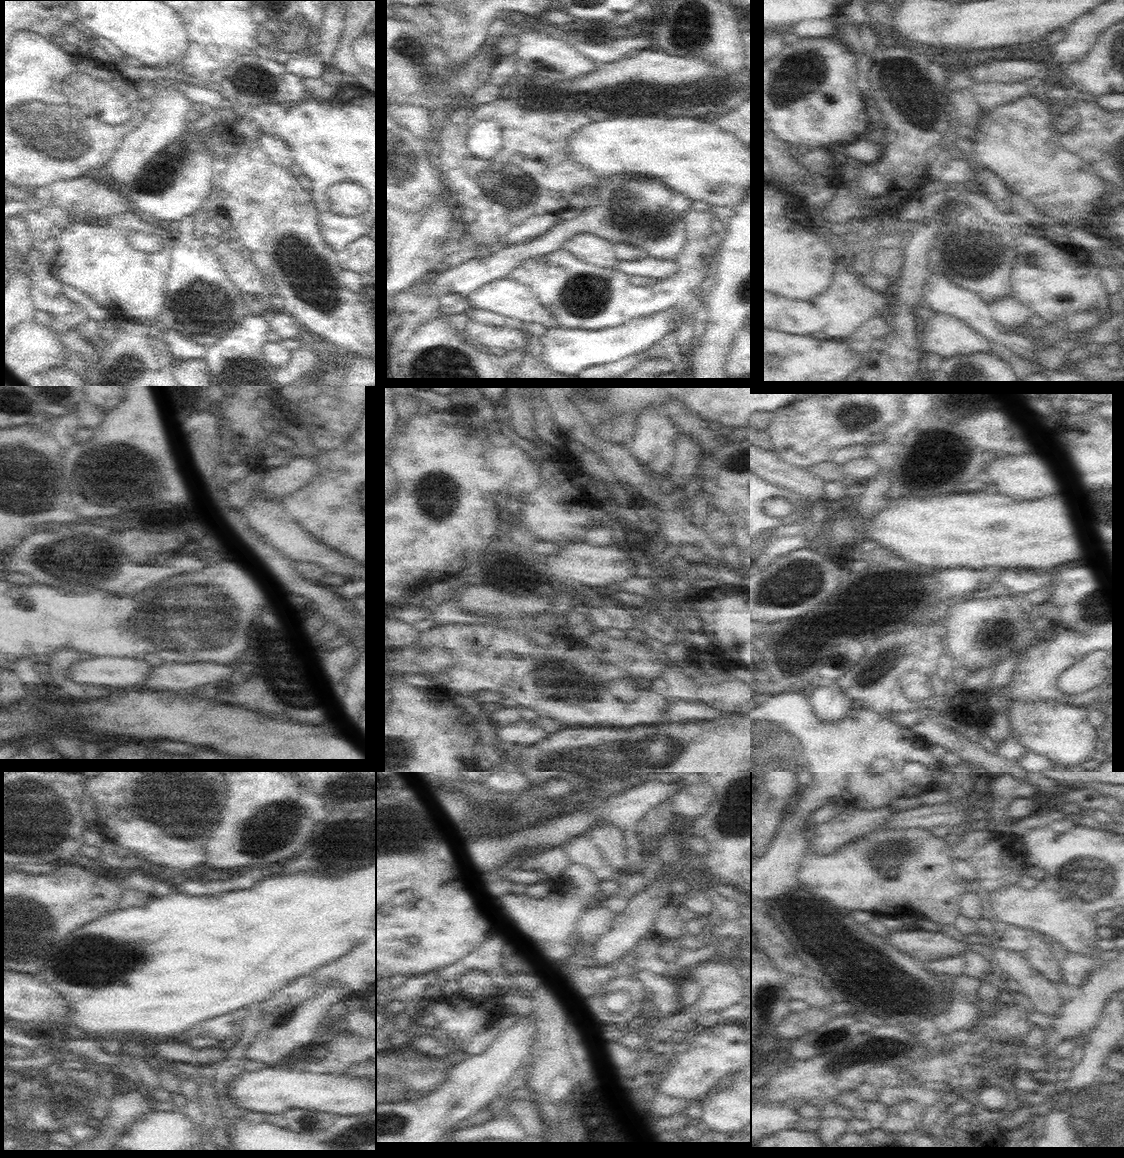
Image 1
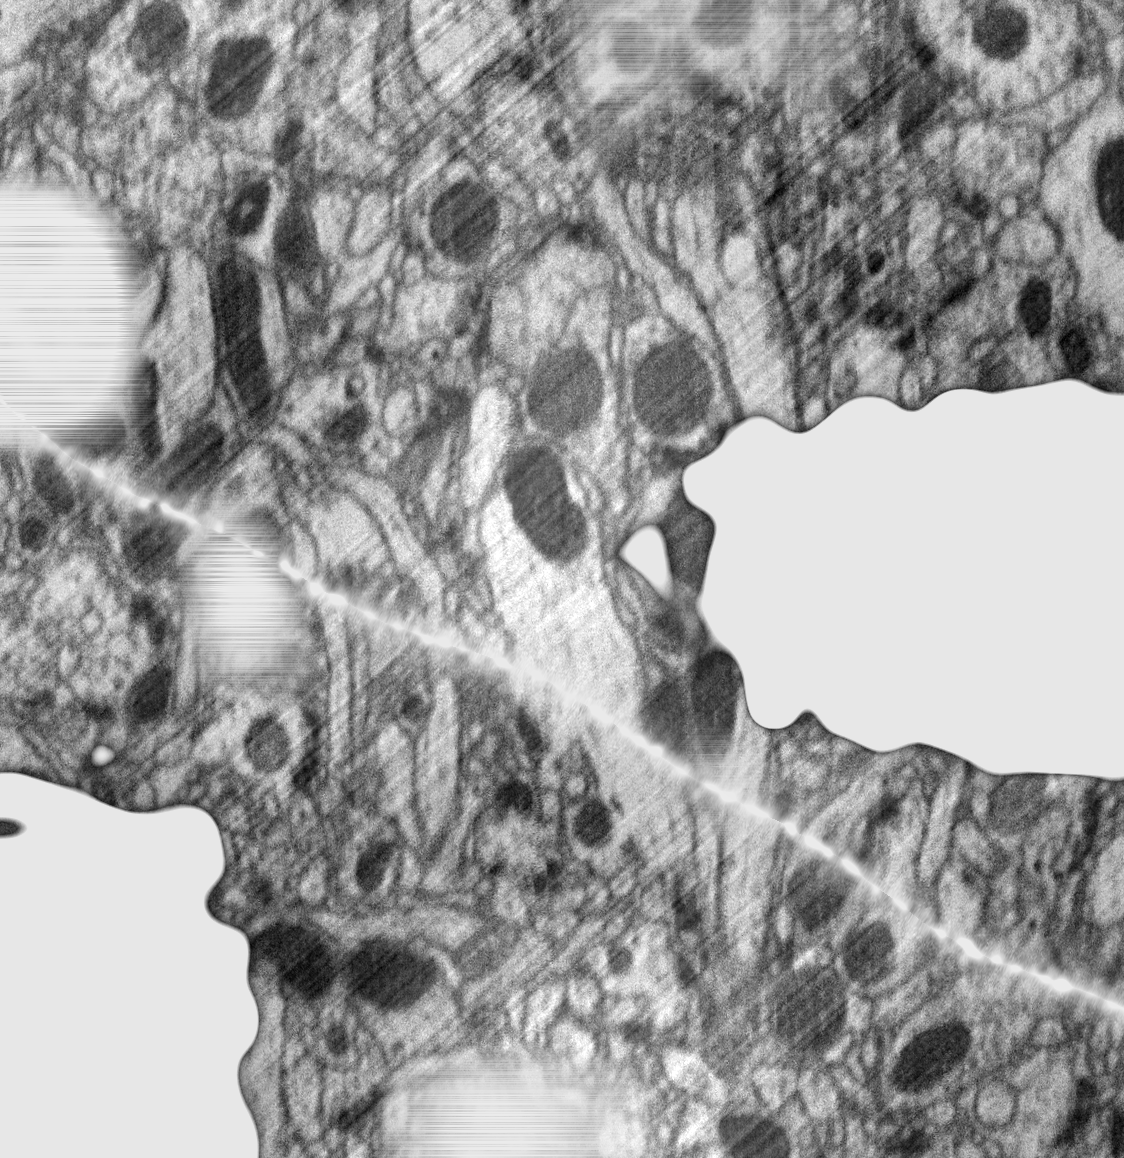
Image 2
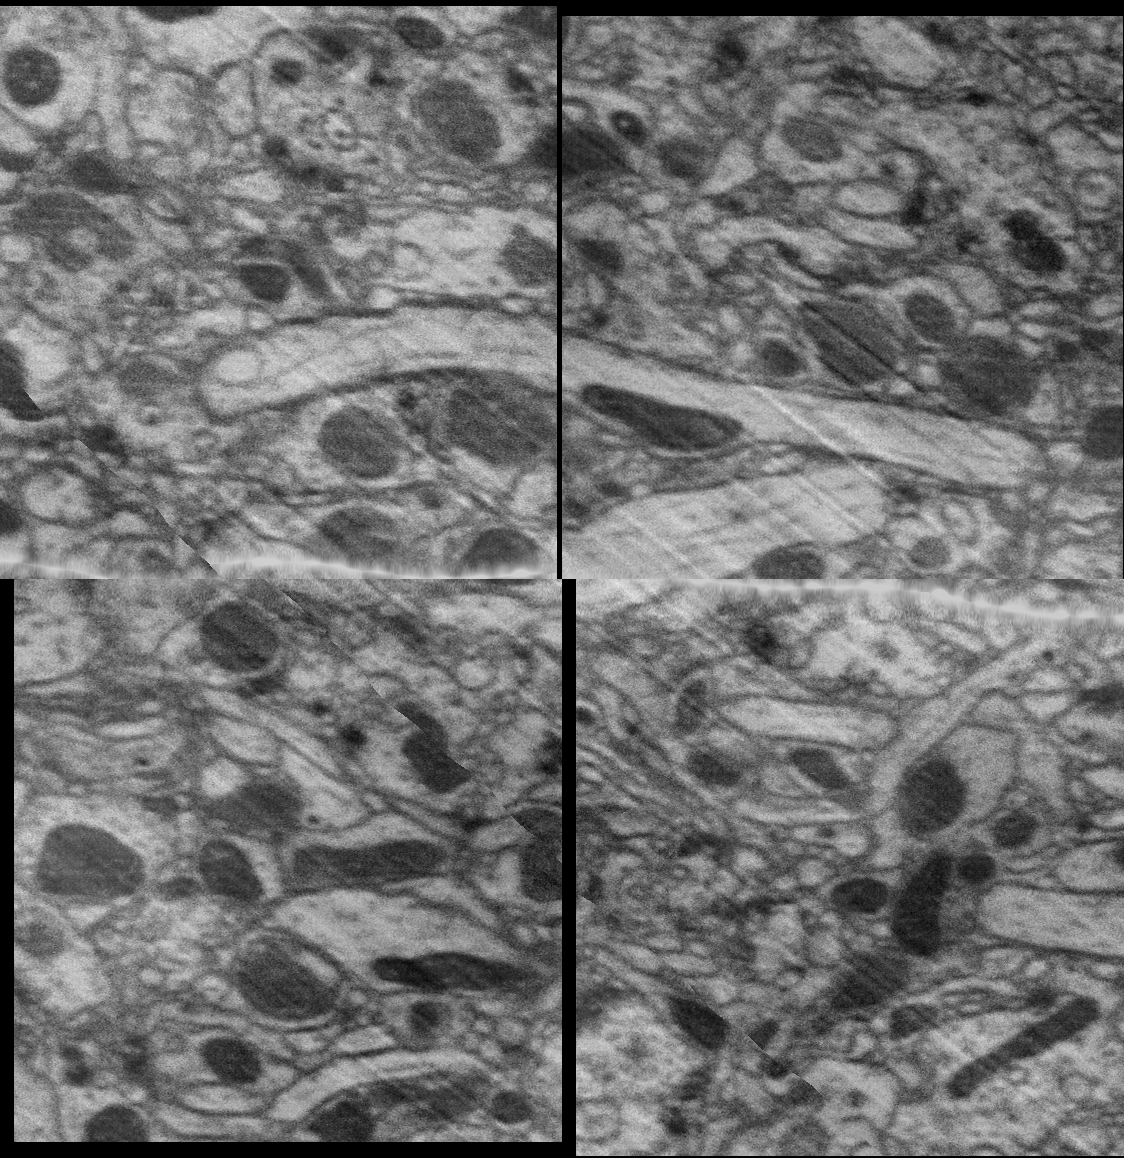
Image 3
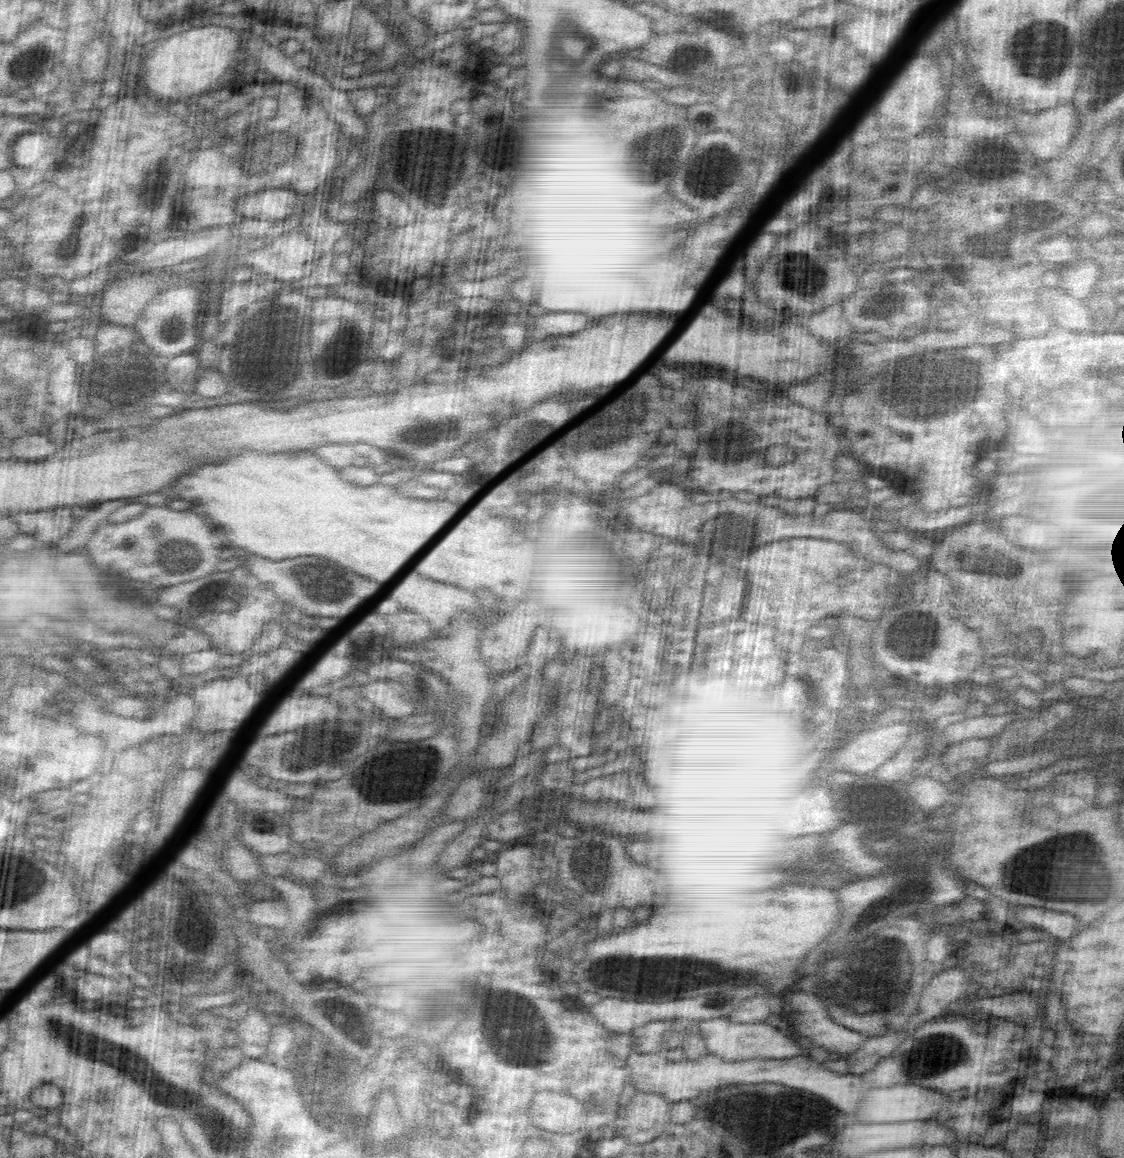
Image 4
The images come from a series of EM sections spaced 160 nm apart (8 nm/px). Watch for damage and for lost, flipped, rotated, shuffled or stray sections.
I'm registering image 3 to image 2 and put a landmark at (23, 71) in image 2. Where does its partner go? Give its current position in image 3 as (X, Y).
(59, 1070)

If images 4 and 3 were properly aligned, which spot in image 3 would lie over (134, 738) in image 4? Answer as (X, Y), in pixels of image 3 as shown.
(1019, 705)

